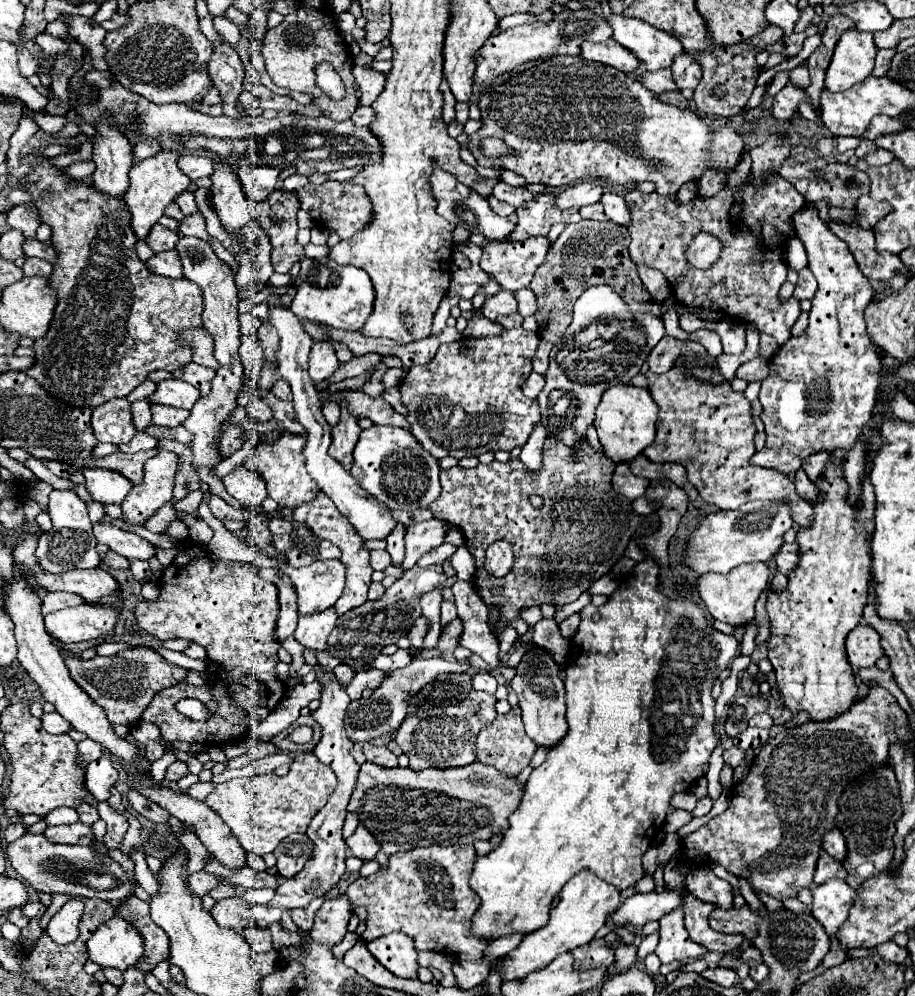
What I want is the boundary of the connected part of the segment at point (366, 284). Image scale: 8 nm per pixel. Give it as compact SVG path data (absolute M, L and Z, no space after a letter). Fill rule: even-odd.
M304 258L300 264L296 286L298 290L290 308L298 318L316 320L330 328L360 332L366 318L372 312L372 304L374 304L372 282L368 274L356 266L340 266L328 258L324 260Z

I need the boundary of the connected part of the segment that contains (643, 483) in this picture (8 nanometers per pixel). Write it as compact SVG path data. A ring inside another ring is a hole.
M618 464L616 472L614 472L614 478L612 478L612 486L614 486L616 492L624 494L628 500L636 500L638 496L646 494L646 490L650 486L650 480L632 476L628 464Z

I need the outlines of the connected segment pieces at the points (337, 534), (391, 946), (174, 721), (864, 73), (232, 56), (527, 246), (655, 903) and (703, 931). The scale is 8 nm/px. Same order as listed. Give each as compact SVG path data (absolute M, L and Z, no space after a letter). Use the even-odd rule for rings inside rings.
M320 492L314 502L302 504L302 506L298 506L298 508L294 510L294 520L300 522L300 524L304 524L304 526L308 526L316 536L320 536L320 538L324 538L324 540L336 544L336 546L342 550L340 560L342 560L342 564L346 566L346 586L344 586L344 594L338 598L338 602L336 602L336 606L334 606L336 614L340 616L340 614L344 614L344 612L348 612L348 610L352 610L352 608L364 604L364 602L366 602L368 584L370 584L370 574L372 574L372 568L370 568L370 564L368 564L370 552L364 550L364 540L352 530L350 522L338 512L338 508L332 504L332 500L330 500L324 492Z
M392 932L380 936L366 944L370 954L394 976L398 978L416 978L418 952L414 950L414 940L402 932Z
M176 684L176 686L166 688L164 692L160 692L160 694L154 696L152 704L148 704L148 708L144 710L142 720L144 720L144 722L152 722L154 726L158 726L158 728L160 728L160 734L162 734L162 740L168 742L168 744L170 744L170 742L176 742L176 740L188 740L188 742L202 742L202 744L206 744L206 746L218 746L218 748L222 748L222 746L226 746L232 738L244 736L244 734L248 732L248 728L246 728L246 726L234 726L234 724L226 722L220 714L216 714L216 708L218 708L218 706L216 706L216 702L214 702L214 698L212 698L212 694L210 694L210 684L208 684L208 686ZM182 698L196 698L196 700L200 700L200 702L210 710L210 718L204 720L204 722L196 722L196 720L190 720L190 718L186 718L184 714L180 714L180 712L176 710L176 702L182 700Z
M848 30L836 44L830 68L826 72L826 90L842 92L872 74L876 46L872 34Z
M224 38L218 46L214 46L214 54L208 62L208 74L212 84L220 92L220 100L224 106L224 116L228 118L244 118L246 110L240 104L238 96L242 94L244 66L234 46L230 46Z
M544 236L528 238L526 242L488 242L480 258L480 268L504 290L518 292L532 282L548 250L550 244Z
M664 888L662 892L650 894L632 894L626 902L608 918L608 928L616 930L630 922L632 926L640 928L650 920L660 920L662 916L670 914L684 902L686 890L670 890Z
M692 894L686 896L686 908L684 910L684 924L688 930L689 937L696 944L704 946L710 952L730 952L738 948L742 942L742 936L728 936L714 932L708 928L708 914L714 910L714 904L706 904L702 900L696 900Z

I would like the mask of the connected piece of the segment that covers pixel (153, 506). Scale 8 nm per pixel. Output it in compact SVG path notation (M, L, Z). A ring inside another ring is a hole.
M158 450L158 454L144 464L144 482L134 486L122 502L124 520L142 524L146 518L156 514L156 510L172 498L176 470L178 454Z

